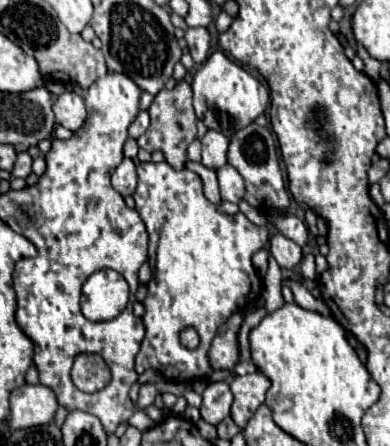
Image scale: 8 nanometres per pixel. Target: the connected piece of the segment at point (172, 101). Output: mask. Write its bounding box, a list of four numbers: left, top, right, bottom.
[138,81,196,171]

